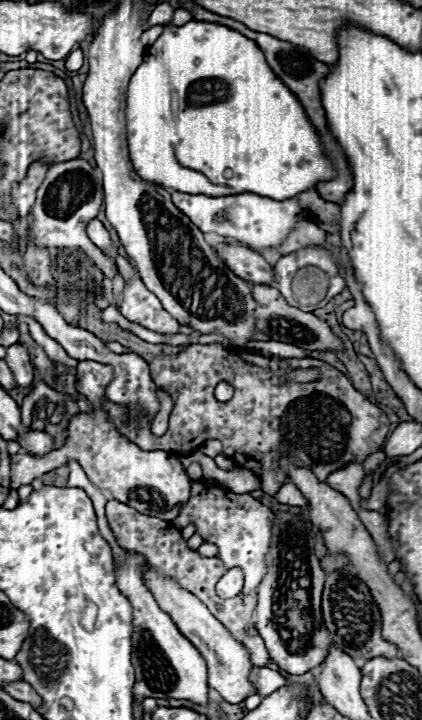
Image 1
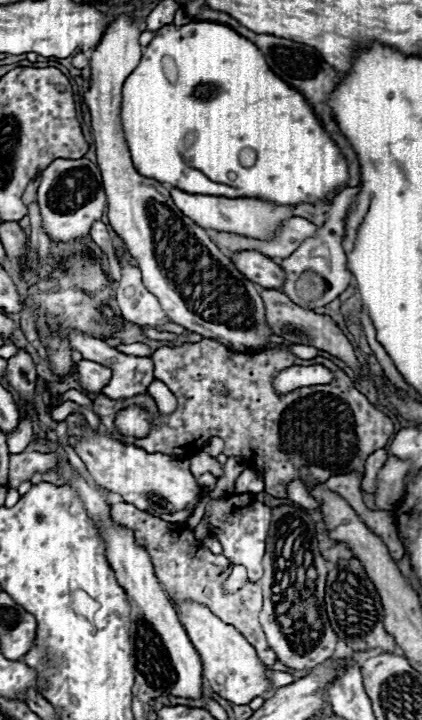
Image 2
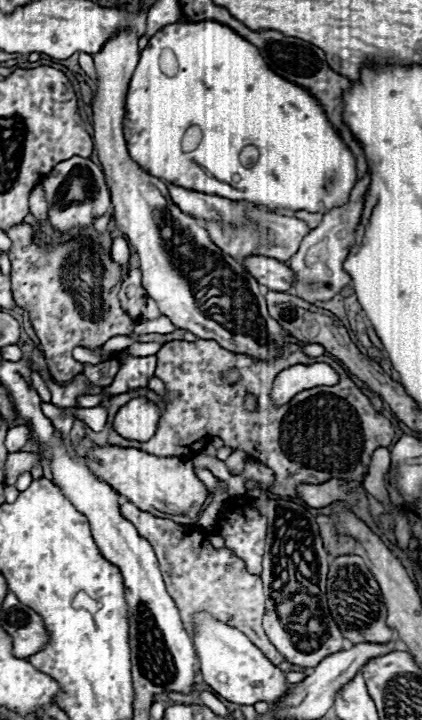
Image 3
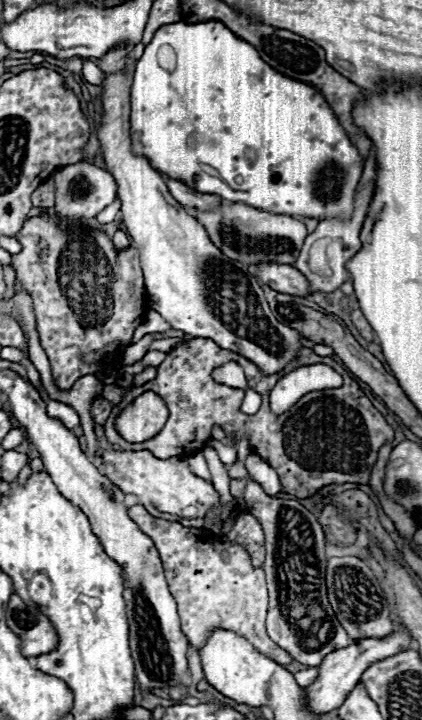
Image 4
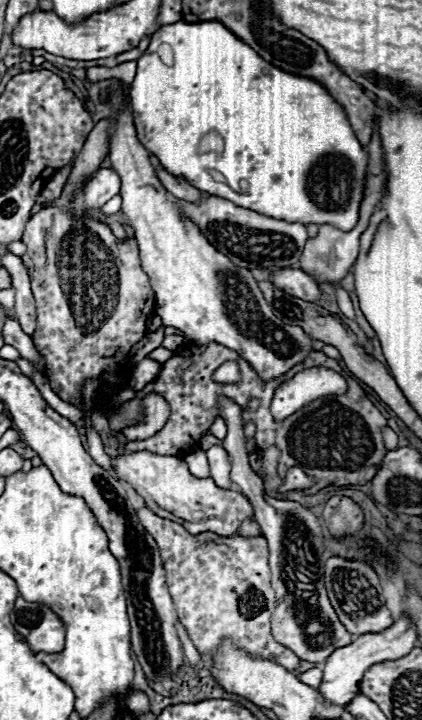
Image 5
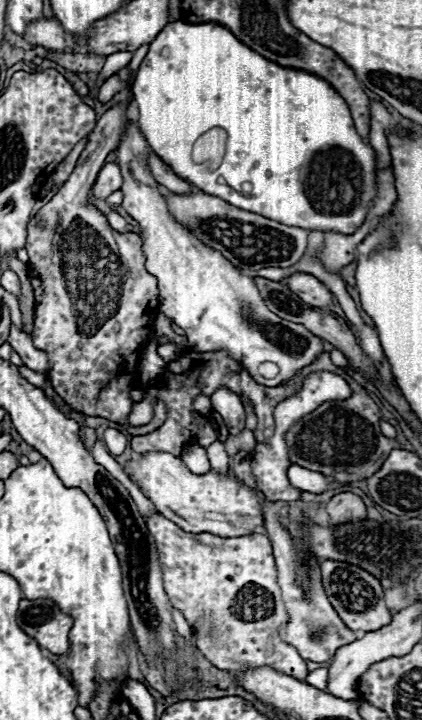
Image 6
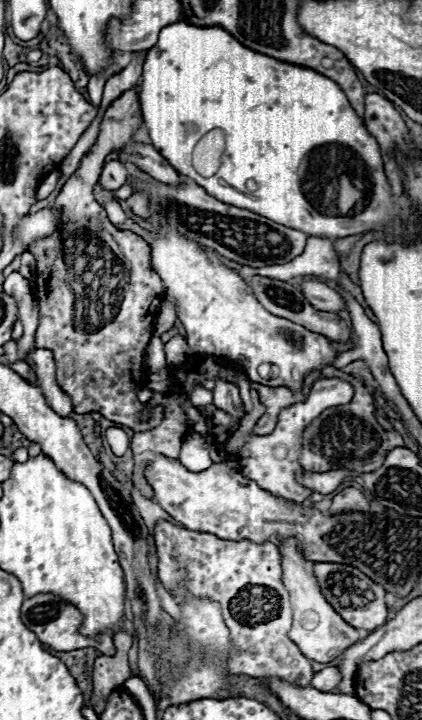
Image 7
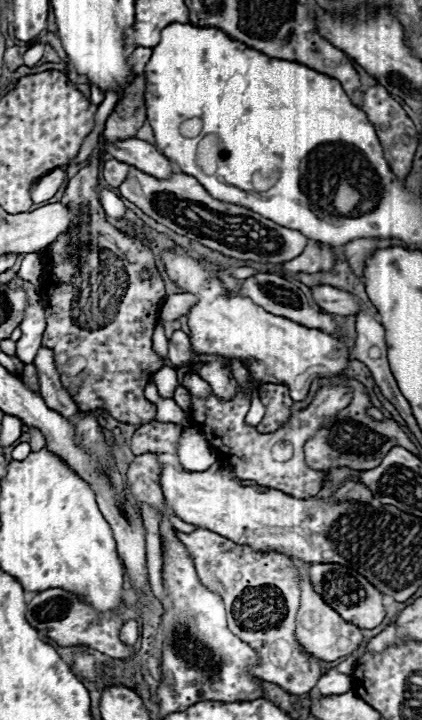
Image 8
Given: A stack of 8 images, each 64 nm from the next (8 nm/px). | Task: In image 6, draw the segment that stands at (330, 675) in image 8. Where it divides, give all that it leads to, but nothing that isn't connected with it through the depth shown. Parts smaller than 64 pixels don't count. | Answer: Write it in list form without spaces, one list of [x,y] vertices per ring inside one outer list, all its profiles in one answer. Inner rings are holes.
[[[318,668],[318,670],[312,670],[306,678],[308,684],[312,684],[314,688],[320,688],[324,690],[328,686],[328,668]]]

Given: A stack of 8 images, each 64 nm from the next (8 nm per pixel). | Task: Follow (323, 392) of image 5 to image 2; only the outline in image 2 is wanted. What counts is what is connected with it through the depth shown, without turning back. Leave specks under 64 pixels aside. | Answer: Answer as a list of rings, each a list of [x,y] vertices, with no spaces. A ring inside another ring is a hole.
[[[322,364],[314,366],[292,366],[282,370],[274,378],[274,390],[278,394],[288,394],[296,388],[306,388],[306,386],[316,386],[316,384],[330,384],[334,380],[334,374],[324,368]]]

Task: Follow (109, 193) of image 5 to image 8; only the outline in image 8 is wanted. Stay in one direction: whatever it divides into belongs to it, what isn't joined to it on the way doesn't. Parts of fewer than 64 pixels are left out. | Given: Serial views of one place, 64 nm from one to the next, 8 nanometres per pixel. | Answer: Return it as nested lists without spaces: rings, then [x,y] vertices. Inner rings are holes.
[[[108,160],[104,164],[104,178],[108,182],[110,188],[118,188],[124,182],[124,176],[128,174],[128,164],[126,162],[118,162],[118,160]]]

